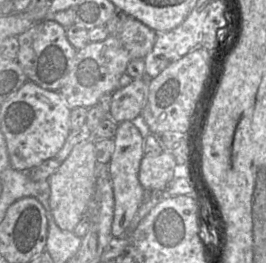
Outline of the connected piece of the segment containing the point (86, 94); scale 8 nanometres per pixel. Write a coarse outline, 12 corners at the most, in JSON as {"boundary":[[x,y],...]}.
{"boundary":[[135,18],[76,52],[66,104],[92,108],[120,88],[157,32]]}

